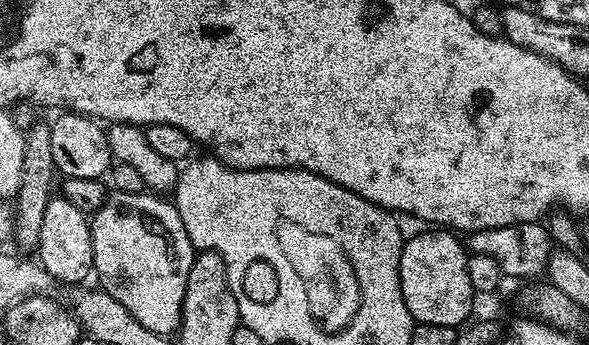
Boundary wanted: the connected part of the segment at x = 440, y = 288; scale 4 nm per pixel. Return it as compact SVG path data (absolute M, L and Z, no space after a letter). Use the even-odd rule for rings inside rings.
M433 227L428 231L430 233L415 234L410 241L408 238L401 247L399 283L407 311L411 311L417 323L439 323L439 327L464 326L474 316L475 292L468 275L470 254L456 232L445 227Z

